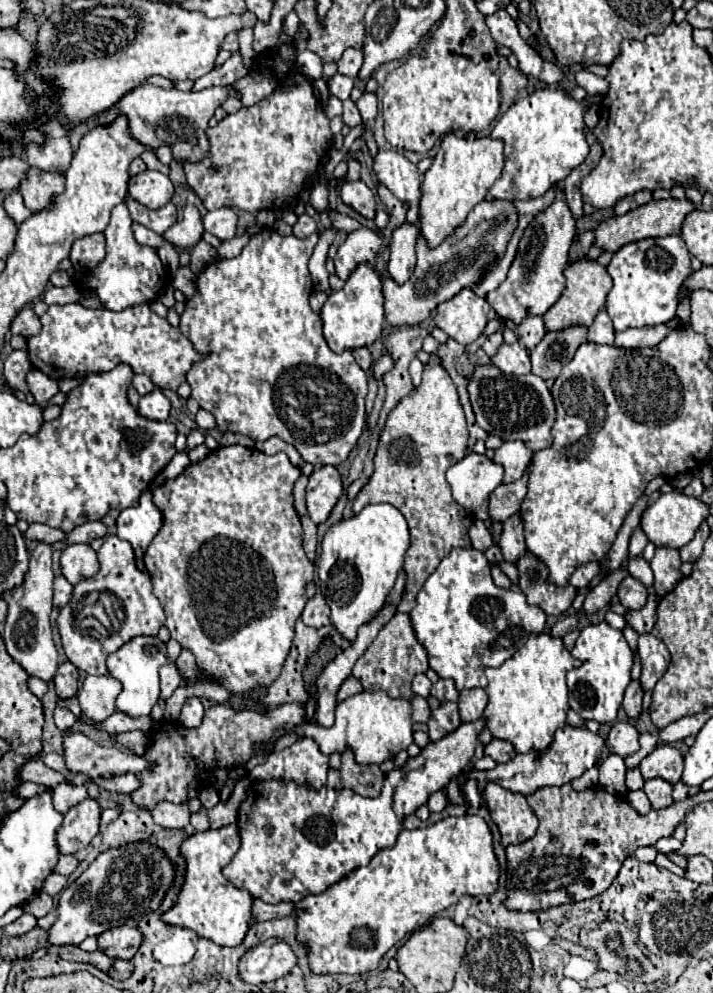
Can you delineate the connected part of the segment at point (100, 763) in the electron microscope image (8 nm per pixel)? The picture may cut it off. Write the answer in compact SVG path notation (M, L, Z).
M65 732L63 746L67 768L89 778L117 776L125 772L139 774L151 766L143 756L135 756L129 750L95 744L81 732Z

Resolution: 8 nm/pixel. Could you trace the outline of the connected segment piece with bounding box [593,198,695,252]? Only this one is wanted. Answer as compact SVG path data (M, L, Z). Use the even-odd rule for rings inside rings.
M685 198L685 200L651 200L645 206L639 206L635 210L629 210L623 216L613 216L605 222L601 222L593 232L595 232L595 246L599 246L605 252L617 252L621 246L635 242L635 240L643 240L643 238L657 238L657 236L671 236L671 234L679 234L681 232L681 224L683 218L695 210L695 206Z

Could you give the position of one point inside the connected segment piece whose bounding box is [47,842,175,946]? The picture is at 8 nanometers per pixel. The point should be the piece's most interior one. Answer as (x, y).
(124, 883)

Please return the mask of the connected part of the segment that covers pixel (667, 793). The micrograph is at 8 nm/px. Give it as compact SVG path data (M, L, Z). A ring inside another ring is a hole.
M653 778L653 780L647 780L645 786L643 786L643 792L647 794L651 806L659 806L659 808L667 808L673 804L673 798L671 798L671 790L673 786L669 782L663 782L661 778Z

